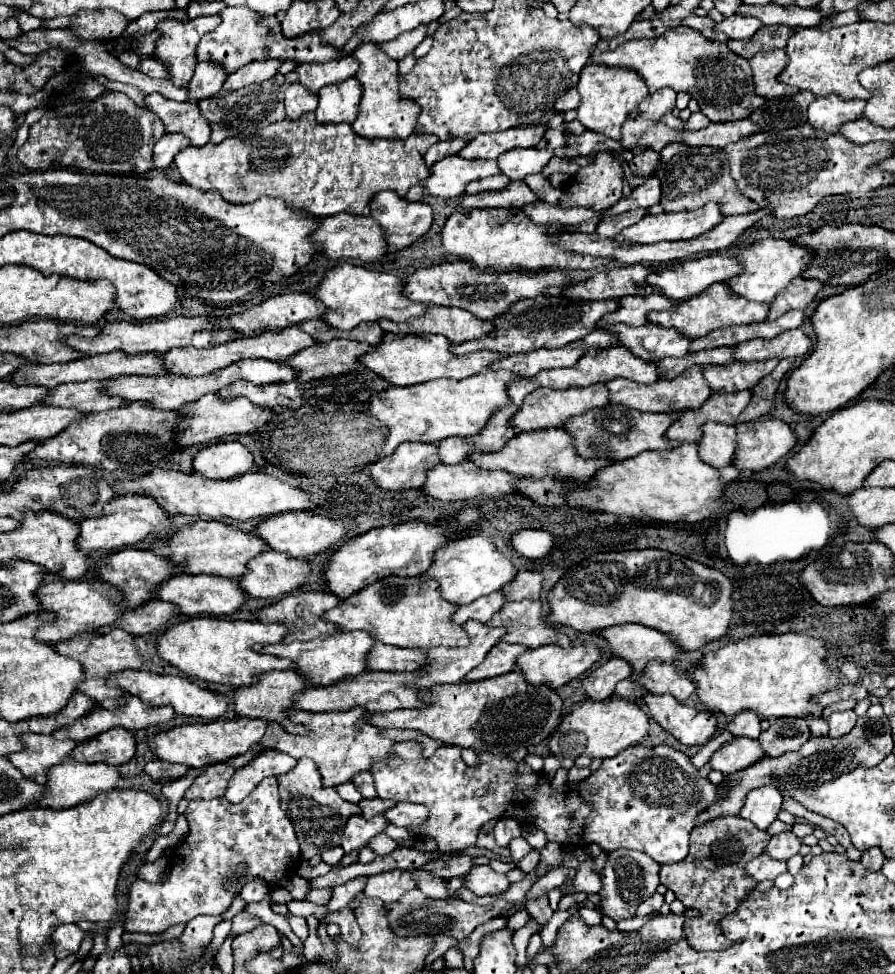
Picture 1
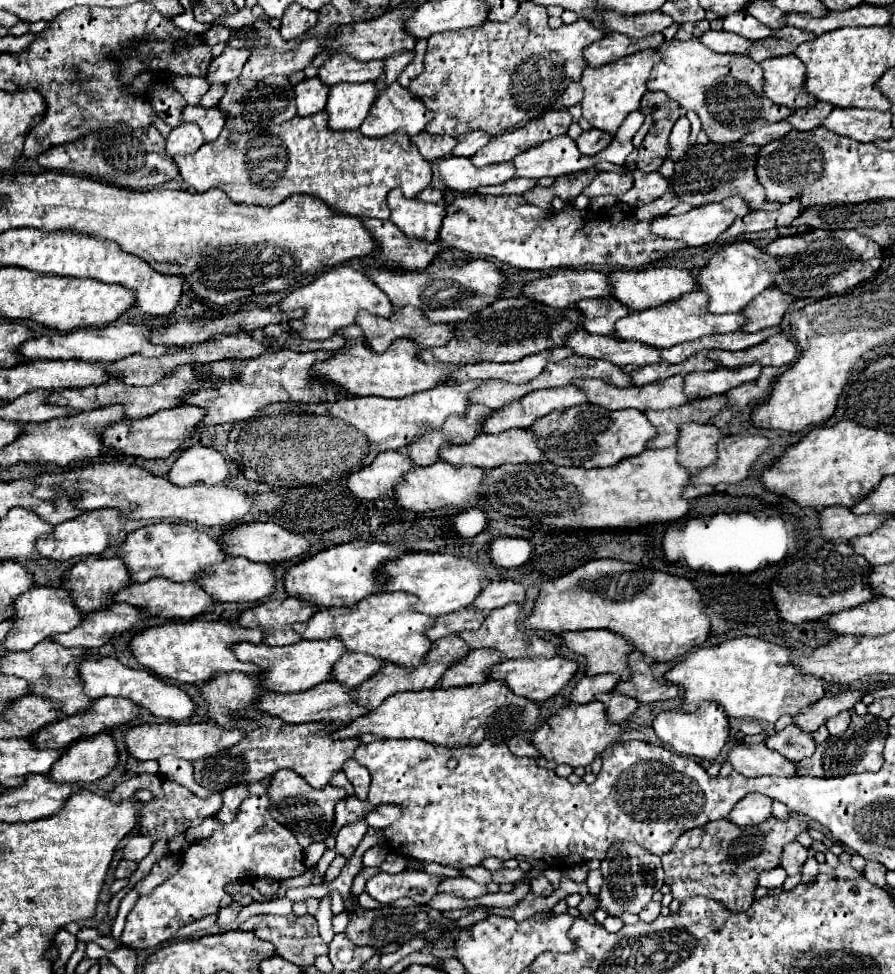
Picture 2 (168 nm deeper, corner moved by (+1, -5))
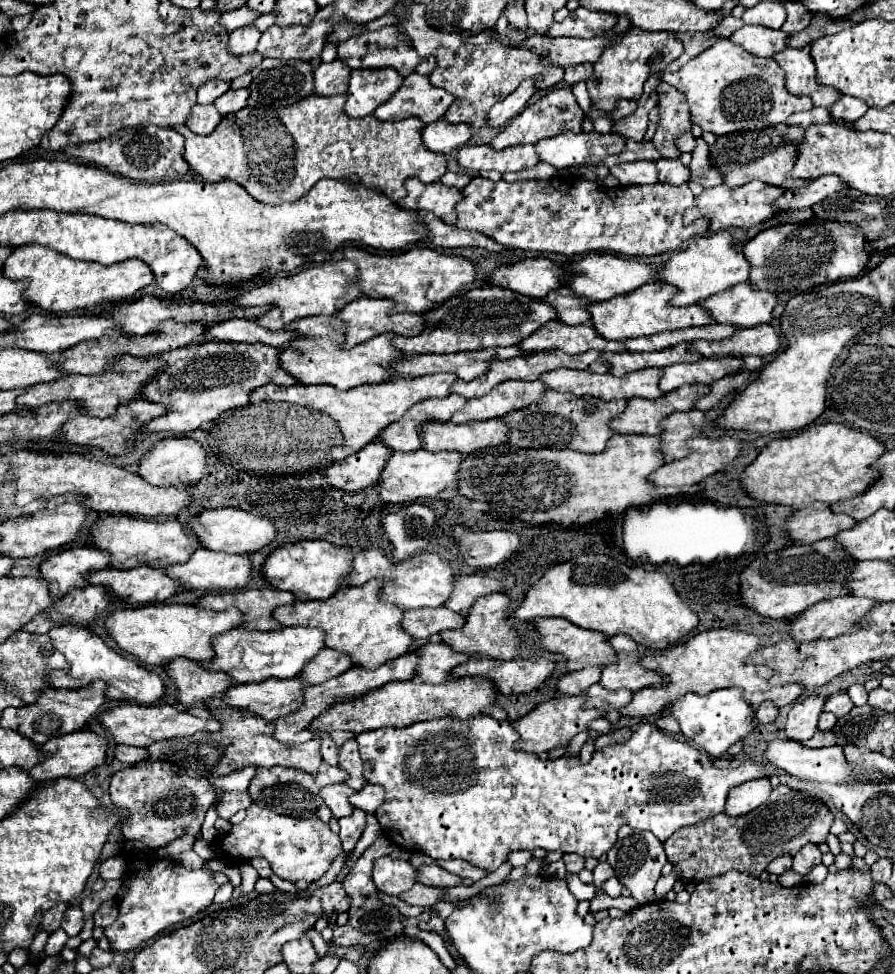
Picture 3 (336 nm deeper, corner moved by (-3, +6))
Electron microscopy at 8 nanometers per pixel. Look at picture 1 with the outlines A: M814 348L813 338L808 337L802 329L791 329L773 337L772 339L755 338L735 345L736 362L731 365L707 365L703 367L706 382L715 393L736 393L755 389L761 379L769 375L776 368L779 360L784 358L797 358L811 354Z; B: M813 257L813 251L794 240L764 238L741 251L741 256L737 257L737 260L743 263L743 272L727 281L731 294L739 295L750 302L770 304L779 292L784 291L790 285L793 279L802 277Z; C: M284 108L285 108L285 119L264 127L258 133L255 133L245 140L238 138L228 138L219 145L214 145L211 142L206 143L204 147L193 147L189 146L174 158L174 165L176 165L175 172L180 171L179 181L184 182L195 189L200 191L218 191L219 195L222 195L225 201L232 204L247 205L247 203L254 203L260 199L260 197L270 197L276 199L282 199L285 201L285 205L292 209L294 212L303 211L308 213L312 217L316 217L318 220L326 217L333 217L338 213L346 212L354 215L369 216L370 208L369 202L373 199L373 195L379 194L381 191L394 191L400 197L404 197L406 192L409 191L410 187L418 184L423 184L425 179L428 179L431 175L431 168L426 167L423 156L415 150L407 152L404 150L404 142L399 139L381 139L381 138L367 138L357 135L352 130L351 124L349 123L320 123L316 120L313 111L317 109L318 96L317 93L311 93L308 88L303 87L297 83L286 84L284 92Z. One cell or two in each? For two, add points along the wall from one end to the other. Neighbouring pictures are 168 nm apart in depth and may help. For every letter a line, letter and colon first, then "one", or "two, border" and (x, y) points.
A: two, border (779, 359), (772, 357), (765, 360), (745, 361), (740, 359), (737, 361)
B: one
C: two, border (312, 112), (301, 114), (293, 120), (285, 119)

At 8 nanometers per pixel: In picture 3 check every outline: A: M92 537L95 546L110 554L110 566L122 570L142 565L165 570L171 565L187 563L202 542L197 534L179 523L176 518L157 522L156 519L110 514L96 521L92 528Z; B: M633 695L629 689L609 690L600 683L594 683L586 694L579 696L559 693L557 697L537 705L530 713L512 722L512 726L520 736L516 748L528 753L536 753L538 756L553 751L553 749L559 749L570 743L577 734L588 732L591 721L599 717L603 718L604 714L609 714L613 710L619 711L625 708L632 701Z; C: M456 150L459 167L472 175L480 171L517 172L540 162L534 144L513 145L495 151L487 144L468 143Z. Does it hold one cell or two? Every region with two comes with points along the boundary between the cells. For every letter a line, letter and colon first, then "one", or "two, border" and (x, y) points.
A: one
B: two, border (586, 694), (584, 704), (588, 707), (594, 707), (603, 714)
C: one

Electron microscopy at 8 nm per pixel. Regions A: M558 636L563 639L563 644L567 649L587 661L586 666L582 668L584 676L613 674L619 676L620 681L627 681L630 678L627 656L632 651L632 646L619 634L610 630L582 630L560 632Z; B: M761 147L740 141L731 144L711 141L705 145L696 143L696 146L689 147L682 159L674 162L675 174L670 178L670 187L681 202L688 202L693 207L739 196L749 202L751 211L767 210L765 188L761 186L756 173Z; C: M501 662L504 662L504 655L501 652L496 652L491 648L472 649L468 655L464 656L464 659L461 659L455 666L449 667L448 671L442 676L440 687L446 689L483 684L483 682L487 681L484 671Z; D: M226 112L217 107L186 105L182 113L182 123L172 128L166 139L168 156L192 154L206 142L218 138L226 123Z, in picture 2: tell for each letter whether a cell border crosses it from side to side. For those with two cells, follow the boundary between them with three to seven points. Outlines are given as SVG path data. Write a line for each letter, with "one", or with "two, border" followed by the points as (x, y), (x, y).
A: one
B: one
C: one
D: two, border (183, 122), (193, 122), (200, 129), (201, 134), (206, 140)

